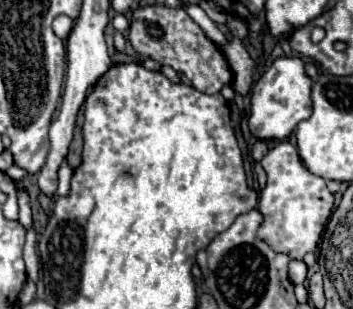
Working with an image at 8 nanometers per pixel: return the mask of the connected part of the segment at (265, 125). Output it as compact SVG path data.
M282 56L262 74L252 88L250 108L250 132L260 140L284 140L304 118L312 114L312 78L304 70L304 62L298 56Z

